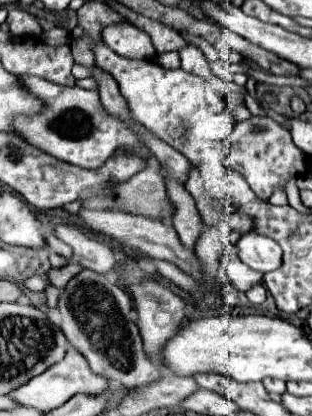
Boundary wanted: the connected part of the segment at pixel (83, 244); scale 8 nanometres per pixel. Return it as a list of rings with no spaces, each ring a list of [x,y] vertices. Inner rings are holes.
[[[58,225],[54,229],[54,233],[56,233],[56,237],[60,237],[64,243],[68,243],[72,247],[74,261],[86,261],[86,263],[78,263],[78,265],[82,265],[84,269],[90,269],[94,273],[100,273],[100,275],[112,273],[116,259],[108,245],[88,237],[86,233],[82,233],[76,227],[70,227],[70,225]]]

